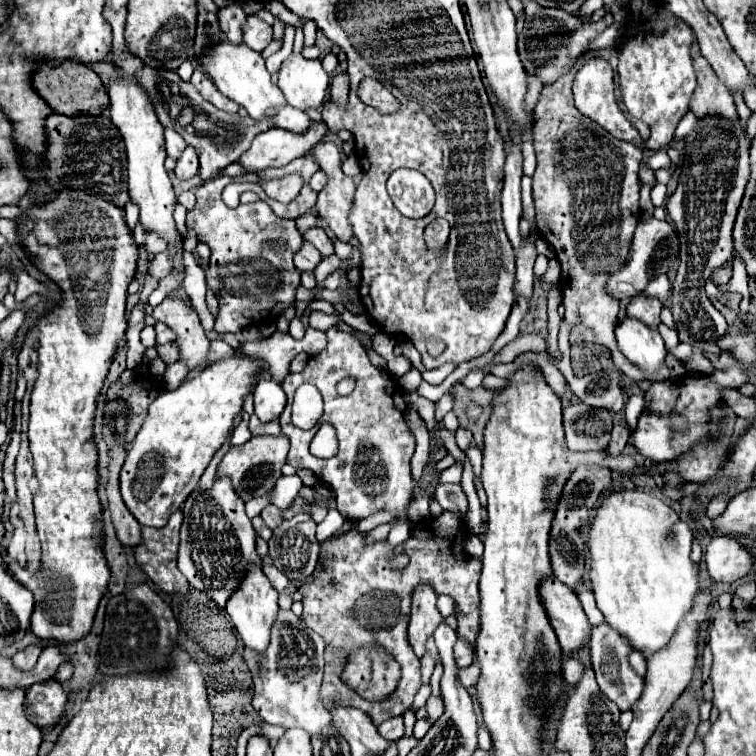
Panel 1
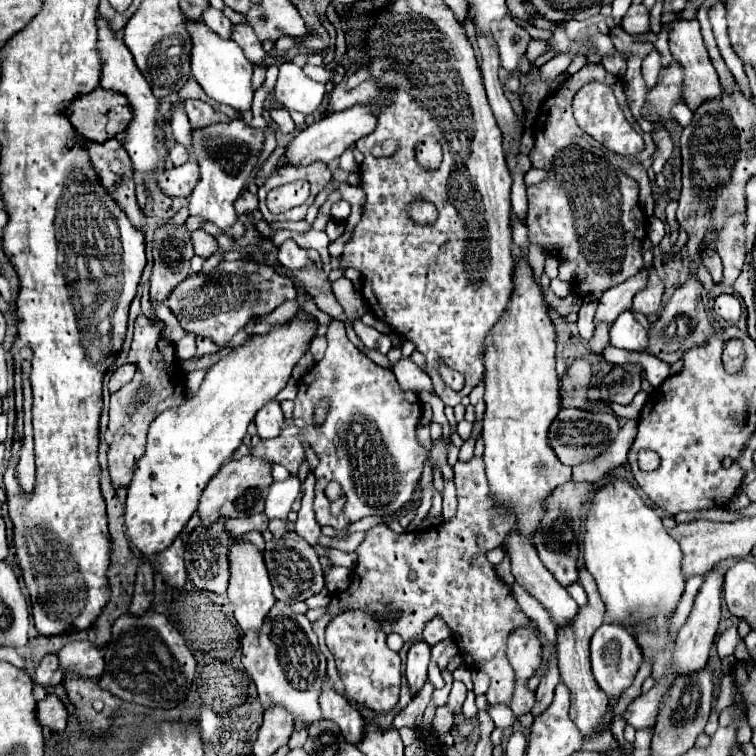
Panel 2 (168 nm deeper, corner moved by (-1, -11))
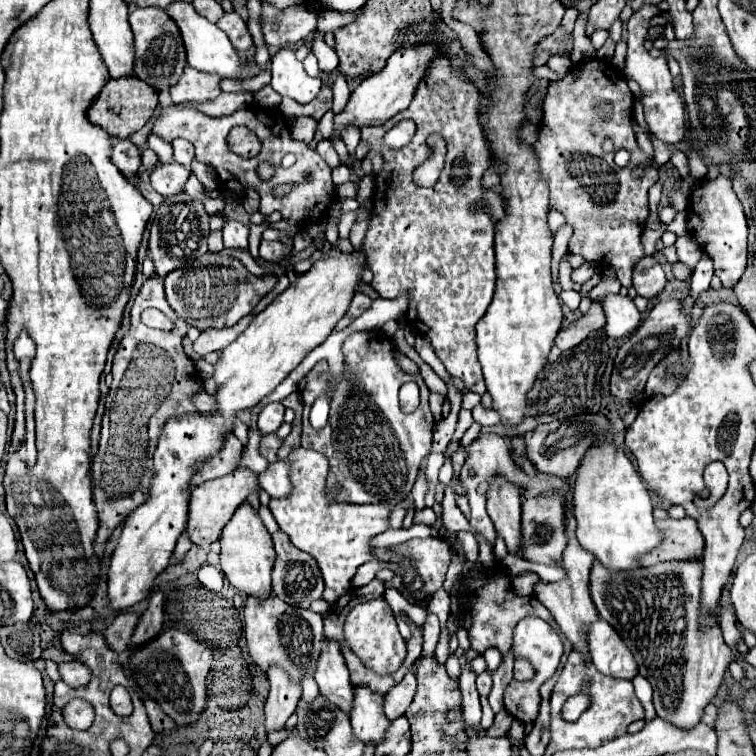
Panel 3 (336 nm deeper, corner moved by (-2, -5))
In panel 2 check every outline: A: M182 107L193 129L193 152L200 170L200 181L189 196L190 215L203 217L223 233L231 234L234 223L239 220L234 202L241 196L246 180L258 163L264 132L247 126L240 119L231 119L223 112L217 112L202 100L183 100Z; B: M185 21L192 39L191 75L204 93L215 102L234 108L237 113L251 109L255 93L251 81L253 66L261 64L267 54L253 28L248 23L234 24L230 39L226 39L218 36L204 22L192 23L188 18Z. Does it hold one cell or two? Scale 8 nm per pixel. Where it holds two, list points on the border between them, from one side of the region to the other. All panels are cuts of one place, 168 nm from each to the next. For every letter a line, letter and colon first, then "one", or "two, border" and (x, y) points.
A: two, border (231, 120), (212, 124), (193, 129)
B: two, border (230, 39), (241, 49), (243, 55), (253, 65)

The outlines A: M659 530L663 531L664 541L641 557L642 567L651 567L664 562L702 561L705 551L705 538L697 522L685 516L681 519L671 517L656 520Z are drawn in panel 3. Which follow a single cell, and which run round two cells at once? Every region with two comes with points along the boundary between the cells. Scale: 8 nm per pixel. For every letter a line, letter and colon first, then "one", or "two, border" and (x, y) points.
A: one

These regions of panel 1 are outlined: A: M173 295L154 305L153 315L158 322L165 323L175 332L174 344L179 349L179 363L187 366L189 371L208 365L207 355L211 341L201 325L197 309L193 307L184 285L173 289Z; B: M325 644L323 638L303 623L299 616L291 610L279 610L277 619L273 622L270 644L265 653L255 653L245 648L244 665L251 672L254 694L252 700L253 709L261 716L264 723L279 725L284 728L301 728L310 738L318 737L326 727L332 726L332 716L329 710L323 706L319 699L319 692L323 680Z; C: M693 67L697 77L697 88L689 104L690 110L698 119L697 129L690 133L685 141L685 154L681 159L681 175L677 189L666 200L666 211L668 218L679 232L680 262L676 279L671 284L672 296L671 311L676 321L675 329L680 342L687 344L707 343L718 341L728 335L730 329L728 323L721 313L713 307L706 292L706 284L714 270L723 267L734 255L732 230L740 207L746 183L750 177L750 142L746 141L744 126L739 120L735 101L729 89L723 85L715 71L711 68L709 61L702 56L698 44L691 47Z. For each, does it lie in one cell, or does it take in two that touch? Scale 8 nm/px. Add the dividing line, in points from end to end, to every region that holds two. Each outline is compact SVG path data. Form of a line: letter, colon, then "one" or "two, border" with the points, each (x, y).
A: one
B: one
C: two, border (698, 120), (708, 115), (722, 116), (728, 120), (738, 120)

